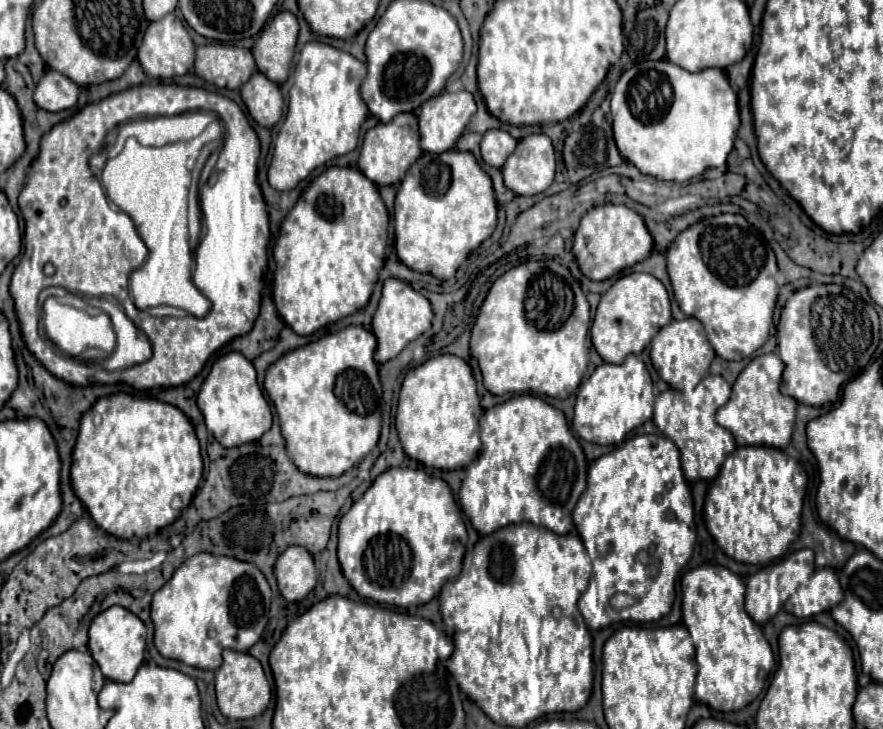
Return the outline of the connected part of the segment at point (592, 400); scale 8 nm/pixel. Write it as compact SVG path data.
M628 356L622 364L600 364L592 376L580 384L574 406L572 428L576 434L594 444L620 444L624 436L644 424L654 410L652 378L638 356Z

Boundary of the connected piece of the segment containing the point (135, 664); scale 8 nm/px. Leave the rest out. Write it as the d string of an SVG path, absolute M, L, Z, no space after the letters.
M110 606L108 610L100 612L92 624L90 624L90 638L88 648L98 666L102 668L102 674L108 680L114 682L130 682L140 668L144 660L144 648L146 648L146 624L126 610L124 606Z

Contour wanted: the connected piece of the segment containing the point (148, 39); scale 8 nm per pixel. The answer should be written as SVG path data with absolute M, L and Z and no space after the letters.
M172 12L166 14L162 20L150 22L146 36L138 48L138 62L144 68L144 72L152 78L172 78L186 74L194 64L194 42L184 26L184 22Z

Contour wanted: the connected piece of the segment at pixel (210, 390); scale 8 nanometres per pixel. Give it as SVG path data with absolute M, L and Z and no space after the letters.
M228 352L218 358L198 394L198 408L204 414L206 428L220 444L234 448L258 440L272 426L272 410L256 382L256 370L240 352Z

